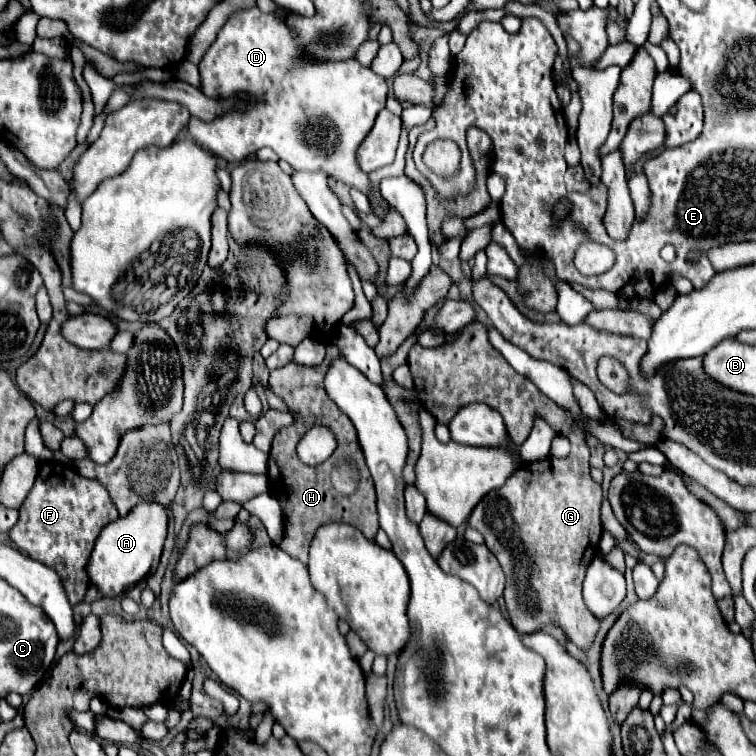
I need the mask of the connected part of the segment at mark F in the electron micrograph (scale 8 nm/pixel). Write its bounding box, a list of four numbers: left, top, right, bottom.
[8,464,118,604]

